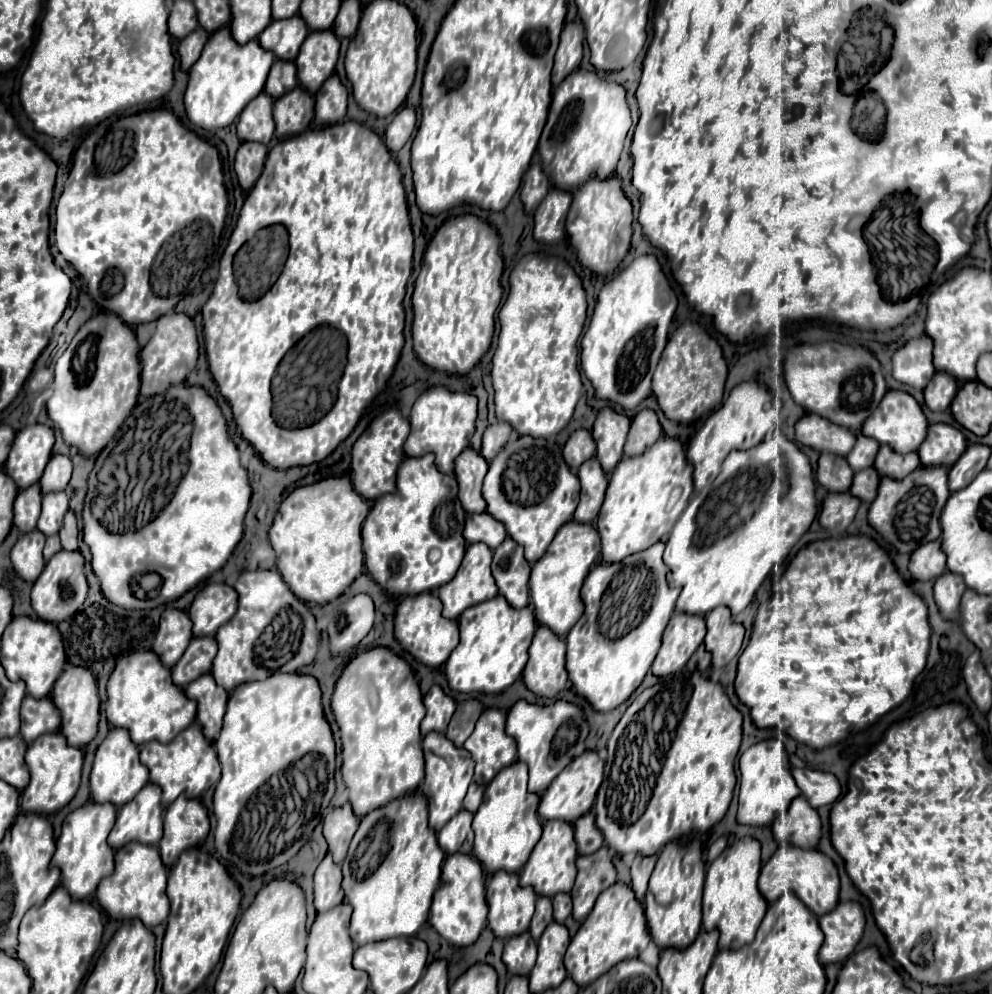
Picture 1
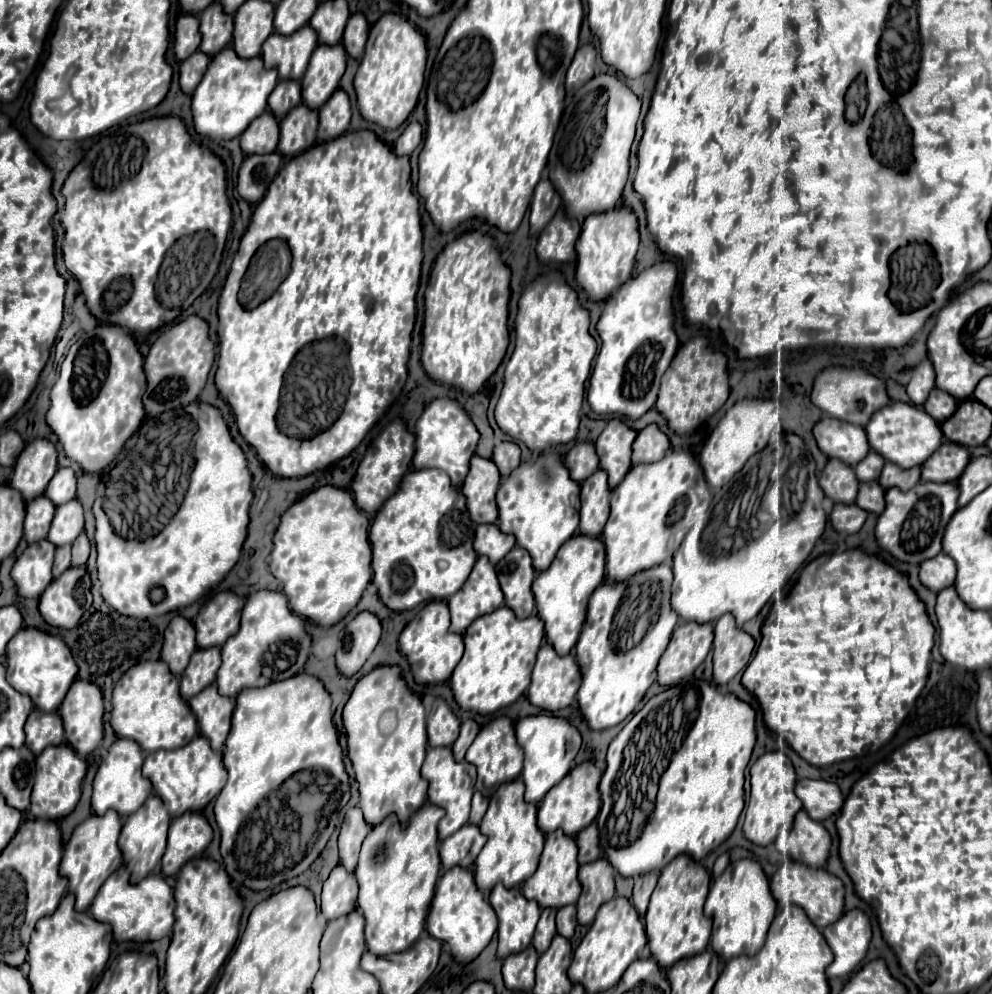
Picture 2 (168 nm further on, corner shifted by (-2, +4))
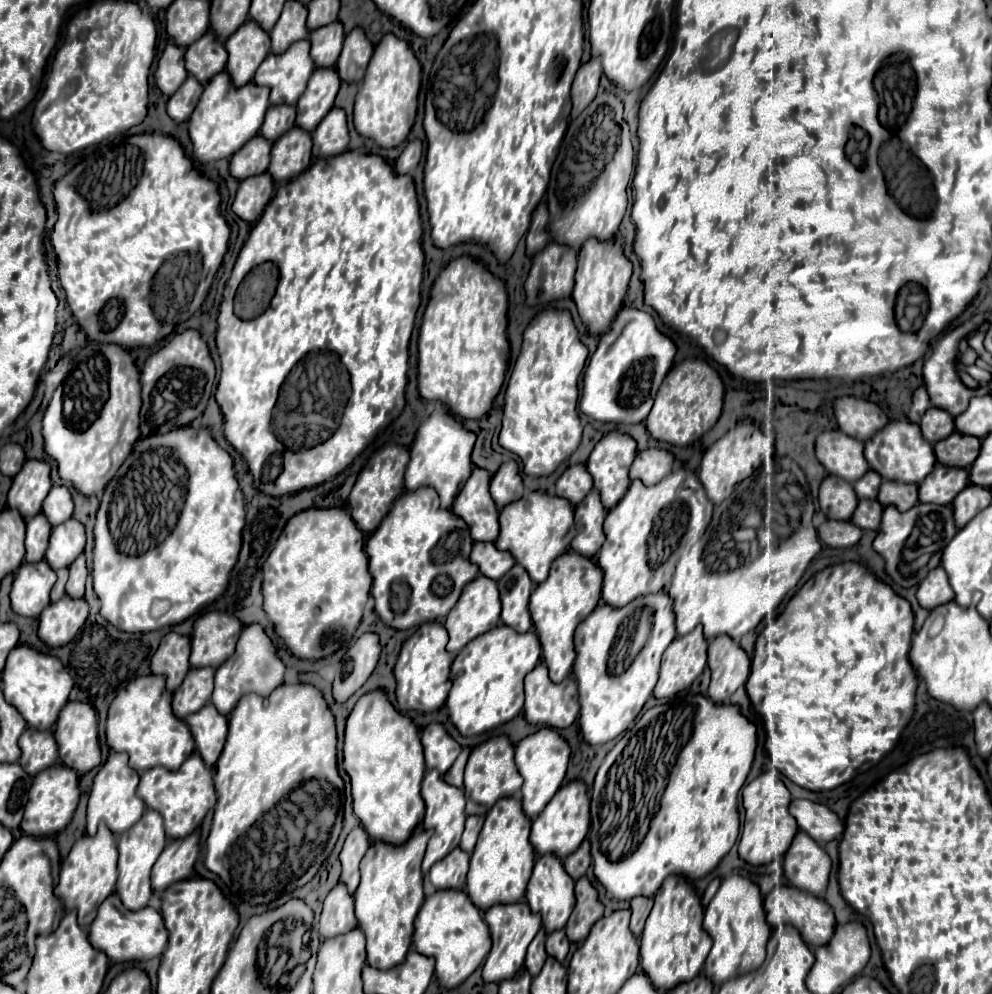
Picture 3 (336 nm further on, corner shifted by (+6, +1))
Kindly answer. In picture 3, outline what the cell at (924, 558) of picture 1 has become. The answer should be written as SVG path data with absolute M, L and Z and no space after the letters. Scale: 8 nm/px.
M942 566L928 572L928 576L918 586L916 598L918 598L920 606L928 608L928 610L932 610L932 608L936 608L936 606L940 606L944 602L950 602L954 598L954 592L950 588L948 576L946 576Z

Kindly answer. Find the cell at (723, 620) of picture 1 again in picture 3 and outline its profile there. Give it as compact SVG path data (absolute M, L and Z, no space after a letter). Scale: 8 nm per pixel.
M716 636L708 644L708 666L712 670L712 680L708 696L720 704L748 680L750 658L730 636Z

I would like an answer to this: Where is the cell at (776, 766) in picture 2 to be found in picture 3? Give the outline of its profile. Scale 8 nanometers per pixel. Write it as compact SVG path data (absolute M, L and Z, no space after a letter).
M768 770L754 778L750 784L742 788L742 802L746 810L744 818L744 830L738 844L738 854L746 862L758 866L766 864L776 856L784 856L794 834L798 832L796 820L792 820L792 814L788 810L790 804L790 790L782 782L782 776L778 770Z

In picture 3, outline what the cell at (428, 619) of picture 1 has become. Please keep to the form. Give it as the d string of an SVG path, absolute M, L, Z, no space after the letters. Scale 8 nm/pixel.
M428 622L416 628L416 632L402 644L398 662L394 666L396 676L396 700L400 710L432 712L438 710L448 696L452 684L452 654L446 650L448 632L440 622Z

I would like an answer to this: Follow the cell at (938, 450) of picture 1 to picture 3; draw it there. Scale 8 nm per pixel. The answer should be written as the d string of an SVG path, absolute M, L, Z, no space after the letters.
M938 462L932 472L920 482L918 498L920 502L950 504L966 484L968 472L964 468L944 468L944 464Z

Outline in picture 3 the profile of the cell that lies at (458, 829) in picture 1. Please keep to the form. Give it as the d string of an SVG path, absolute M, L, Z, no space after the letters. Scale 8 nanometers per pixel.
M454 848L444 860L438 860L430 872L428 878L436 888L458 888L462 890L466 884L466 872L468 872L470 854L466 854L462 848Z

